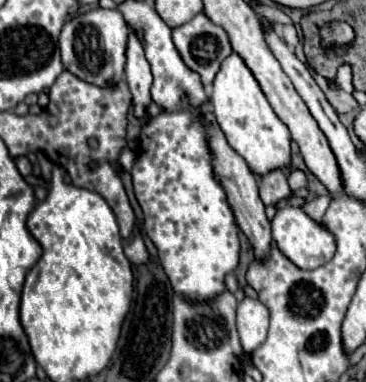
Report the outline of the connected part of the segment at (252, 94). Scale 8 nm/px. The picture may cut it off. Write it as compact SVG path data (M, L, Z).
M231 53L223 59L219 73L213 79L213 91L211 91L211 103L215 119L227 139L227 143L247 161L253 173L265 175L271 169L285 169L291 163L291 137L289 129L281 119L275 115L273 107L269 105L265 93L261 91L257 79L245 65L245 61Z

